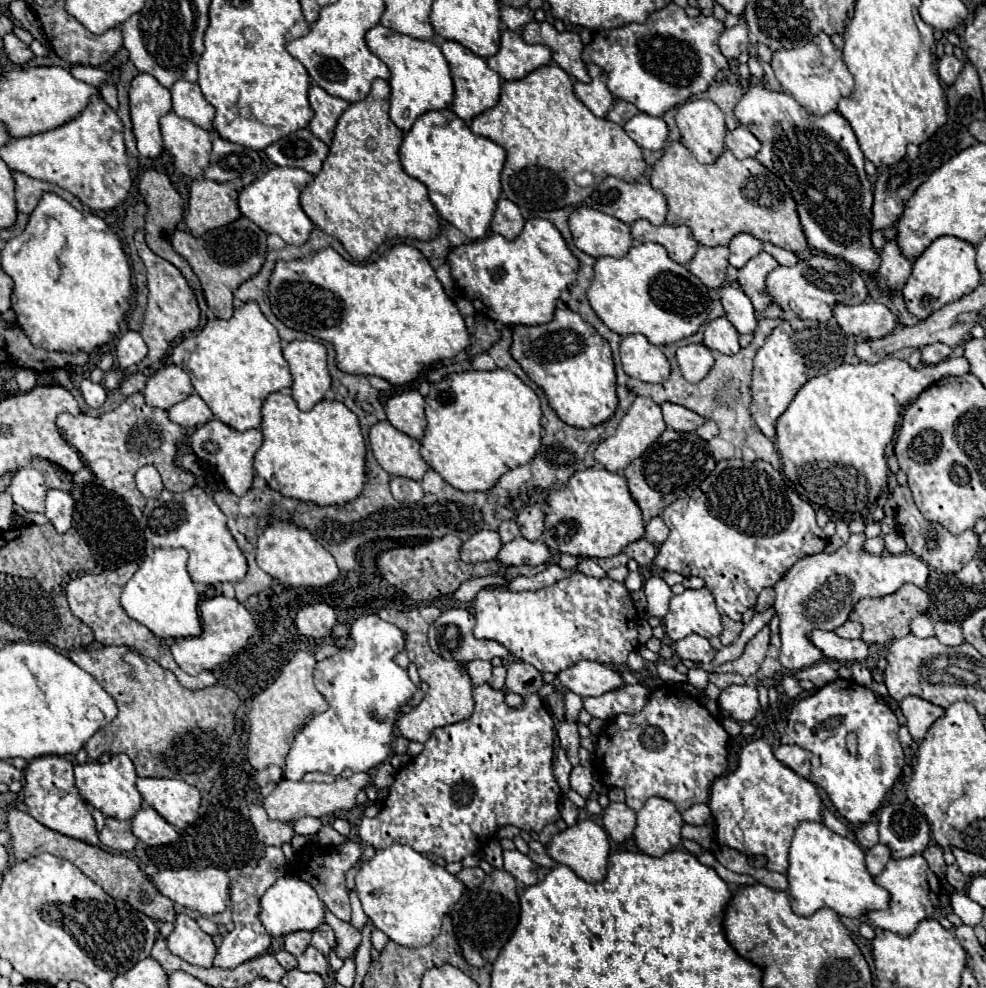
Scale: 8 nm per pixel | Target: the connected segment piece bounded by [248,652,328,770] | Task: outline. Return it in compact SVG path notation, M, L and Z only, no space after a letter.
M296 652L296 656L282 668L278 680L260 692L248 710L250 736L248 736L248 760L252 768L264 770L268 766L284 766L284 758L294 742L294 736L310 722L316 714L322 714L328 708L326 698L316 690L312 672L316 660L308 652Z

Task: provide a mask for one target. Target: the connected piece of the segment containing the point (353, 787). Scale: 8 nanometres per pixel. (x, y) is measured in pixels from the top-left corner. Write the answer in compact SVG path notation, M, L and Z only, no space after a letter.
M358 772L352 774L350 778L338 778L332 784L326 782L292 782L292 780L280 780L276 790L264 800L264 808L272 820L284 820L284 822L296 822L302 816L326 816L332 814L334 810L350 810L356 806L356 796L358 792L370 784L370 774L368 772Z

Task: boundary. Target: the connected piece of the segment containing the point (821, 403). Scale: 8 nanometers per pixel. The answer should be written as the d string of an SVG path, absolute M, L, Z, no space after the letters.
M890 356L876 364L842 364L824 376L814 376L800 388L800 392L776 424L776 450L782 456L784 476L800 484L806 490L810 502L830 510L858 512L868 504L874 504L878 494L886 488L888 464L884 458L884 450L896 432L896 422L900 418L902 408L940 378L962 376L966 372L970 372L970 368L968 360L964 360L962 356L946 358L944 362L936 364L936 368L912 368L906 360Z

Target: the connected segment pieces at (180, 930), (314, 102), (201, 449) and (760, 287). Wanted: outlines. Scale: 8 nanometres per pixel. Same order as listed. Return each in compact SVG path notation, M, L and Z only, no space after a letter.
M178 914L174 922L174 932L168 936L168 948L172 954L196 966L212 966L216 956L216 946L212 936L202 932L194 918L188 914Z
M320 86L310 88L310 106L314 110L314 118L310 120L310 132L320 138L324 144L332 142L336 122L340 114L348 108L348 102L336 96L330 96Z
M212 420L204 426L198 426L190 440L192 440L194 454L200 460L206 460L224 478L230 492L234 492L236 496L244 496L244 492L250 490L252 480L254 480L254 454L264 442L264 436L258 428L238 432L220 420Z
M760 252L758 256L754 256L744 268L738 270L738 282L740 282L740 288L748 294L748 298L752 300L754 308L758 312L766 310L770 304L772 304L772 296L768 294L766 290L766 276L776 268L780 266L776 262L776 258L768 252Z

